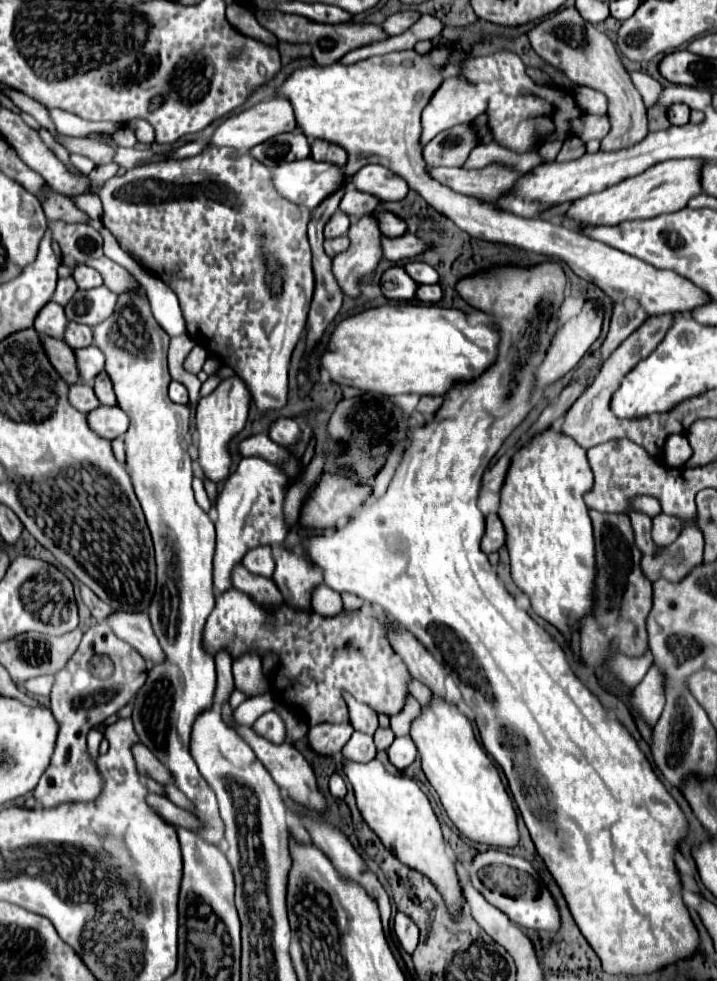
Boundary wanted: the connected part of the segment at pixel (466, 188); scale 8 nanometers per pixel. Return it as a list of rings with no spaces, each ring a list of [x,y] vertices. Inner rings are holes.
[[[495,164],[493,168],[485,168],[485,172],[465,168],[429,168],[427,172],[433,180],[467,196],[497,196],[497,192],[505,192],[505,188],[521,176],[507,168],[497,168]]]

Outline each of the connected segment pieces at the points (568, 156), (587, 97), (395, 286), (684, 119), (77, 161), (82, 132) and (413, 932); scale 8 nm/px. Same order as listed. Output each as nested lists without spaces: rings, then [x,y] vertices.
[[[565,140],[561,152],[557,154],[557,162],[569,162],[569,160],[577,160],[579,156],[585,154],[585,142],[583,140]]]
[[[581,86],[581,88],[575,88],[573,94],[577,96],[577,102],[585,108],[585,112],[589,112],[589,114],[607,114],[609,100],[605,100],[605,96],[599,94],[597,90]]]
[[[393,266],[381,276],[381,292],[389,300],[401,300],[401,302],[415,300],[417,288],[419,288],[417,282],[411,276],[407,276],[407,272],[401,266]]]
[[[673,104],[673,108],[667,110],[667,116],[669,116],[669,122],[675,124],[675,126],[685,126],[689,122],[689,106],[685,104]]]
[[[71,154],[71,162],[73,162],[75,168],[81,170],[81,172],[91,172],[91,170],[95,168],[93,160],[87,158],[87,156],[81,156],[81,154]]]
[[[51,108],[49,110],[49,116],[55,124],[55,130],[61,132],[61,134],[67,134],[67,136],[87,136],[89,132],[107,132],[107,134],[113,134],[119,124],[115,122],[89,122],[89,120],[83,120],[71,112],[65,112],[65,110],[59,110],[59,108]]]
[[[397,912],[397,916],[395,916],[395,934],[397,934],[401,946],[405,948],[405,952],[411,954],[419,940],[419,928],[405,912]]]

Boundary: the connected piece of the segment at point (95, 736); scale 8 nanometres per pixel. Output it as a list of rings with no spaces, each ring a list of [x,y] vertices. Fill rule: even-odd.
[[[91,730],[91,732],[89,732],[89,736],[87,736],[87,748],[89,748],[89,754],[91,754],[93,758],[99,756],[97,750],[99,750],[101,740],[103,740],[103,734],[101,734],[99,730]]]

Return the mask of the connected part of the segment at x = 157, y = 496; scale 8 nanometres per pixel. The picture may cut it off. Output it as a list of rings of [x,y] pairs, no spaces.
[[[143,288],[119,294],[115,312],[93,328],[93,344],[105,352],[105,370],[113,380],[117,406],[131,418],[131,426],[123,436],[127,470],[145,512],[157,558],[157,592],[149,606],[149,616],[165,660],[147,672],[147,682],[135,696],[133,726],[139,740],[155,752],[157,760],[169,770],[173,784],[193,804],[191,814],[201,824],[195,834],[219,846],[225,838],[225,824],[219,816],[217,798],[189,752],[193,724],[199,714],[213,708],[217,690],[215,658],[203,640],[207,618],[215,608],[211,580],[215,526],[193,498],[191,456],[187,454],[189,444],[185,438],[189,432],[189,408],[171,402],[167,396],[171,382],[167,370],[169,336],[155,322]]]

